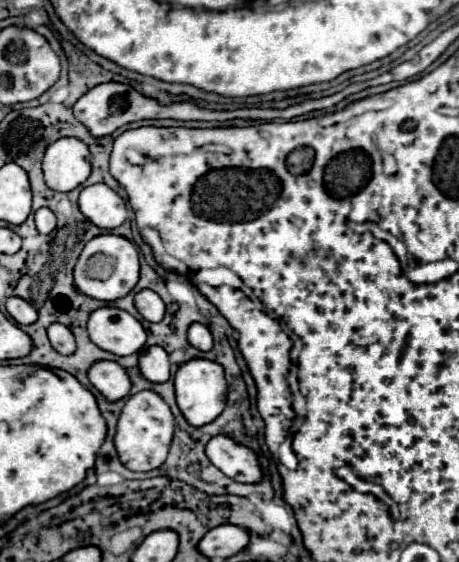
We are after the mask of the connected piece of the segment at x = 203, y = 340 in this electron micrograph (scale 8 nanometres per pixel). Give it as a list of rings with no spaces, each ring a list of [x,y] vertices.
[[[193,323],[189,327],[189,345],[199,349],[199,351],[209,351],[213,347],[211,331],[205,325],[201,325],[201,323]]]

